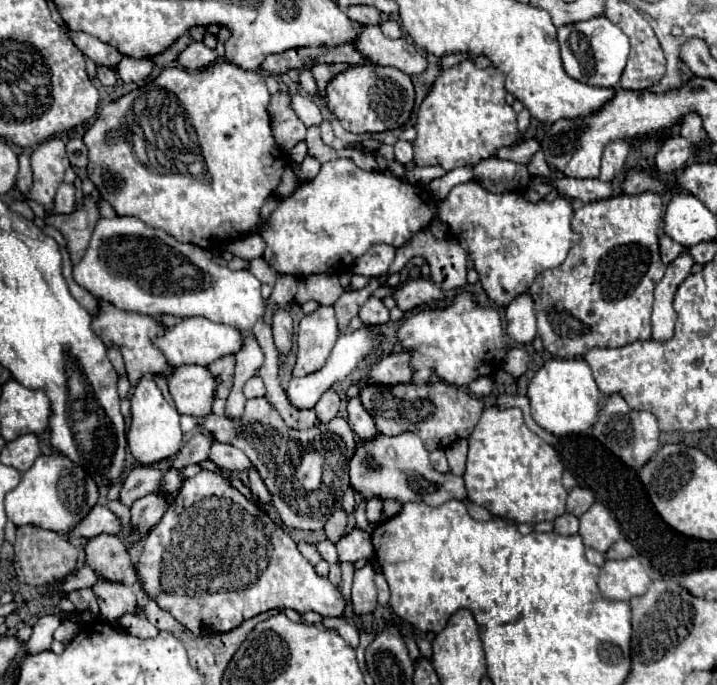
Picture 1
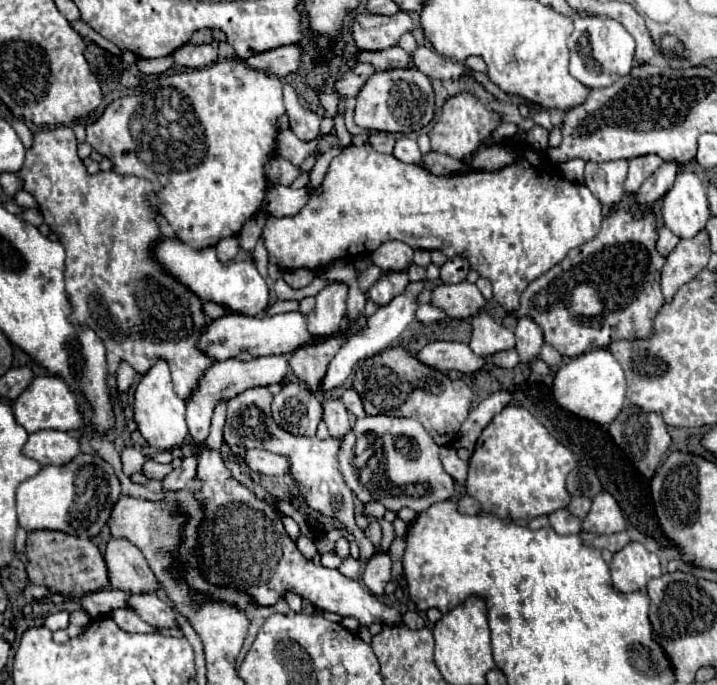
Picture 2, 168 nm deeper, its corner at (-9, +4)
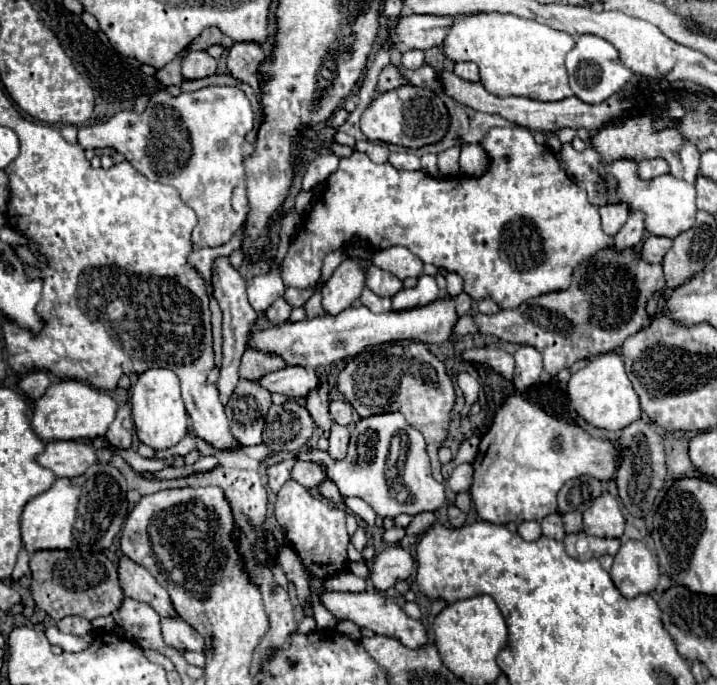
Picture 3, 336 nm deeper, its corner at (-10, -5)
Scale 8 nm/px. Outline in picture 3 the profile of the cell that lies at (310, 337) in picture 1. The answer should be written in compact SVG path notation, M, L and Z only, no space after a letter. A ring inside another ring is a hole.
M347 258L327 280L327 284L321 290L323 296L323 310L329 316L335 316L347 308L351 308L353 300L361 296L361 290L365 286L365 274L359 270L359 264L355 258Z

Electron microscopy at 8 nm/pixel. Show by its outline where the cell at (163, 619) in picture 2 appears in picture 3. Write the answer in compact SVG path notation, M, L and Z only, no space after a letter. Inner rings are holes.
M179 616L177 618L161 618L161 632L163 632L165 642L181 652L183 650L203 652L203 648L205 648L205 638Z

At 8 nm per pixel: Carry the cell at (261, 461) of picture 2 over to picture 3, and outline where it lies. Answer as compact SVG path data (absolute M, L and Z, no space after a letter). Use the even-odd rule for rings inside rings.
M295 462L295 466L291 468L291 480L307 488L315 488L323 478L325 478L325 472L311 462Z

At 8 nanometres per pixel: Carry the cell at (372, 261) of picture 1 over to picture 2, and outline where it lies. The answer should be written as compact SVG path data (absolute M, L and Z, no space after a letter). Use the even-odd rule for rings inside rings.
M386 241L382 243L374 253L372 261L380 269L392 269L392 271L406 271L412 265L414 249L402 241Z

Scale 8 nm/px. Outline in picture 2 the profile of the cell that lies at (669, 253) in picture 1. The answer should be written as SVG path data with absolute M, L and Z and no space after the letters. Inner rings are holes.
M662 227L660 231L658 231L658 241L656 241L656 249L658 249L658 253L660 255L668 255L676 245L678 245L678 237L670 231L670 229L666 229L666 227Z

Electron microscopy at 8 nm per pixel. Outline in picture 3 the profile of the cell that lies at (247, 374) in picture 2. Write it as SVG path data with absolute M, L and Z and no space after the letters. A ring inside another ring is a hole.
M287 366L283 370L267 374L267 378L259 378L257 382L271 394L279 392L287 398L301 398L307 396L309 390L319 386L321 378L315 370L307 370L303 366Z

